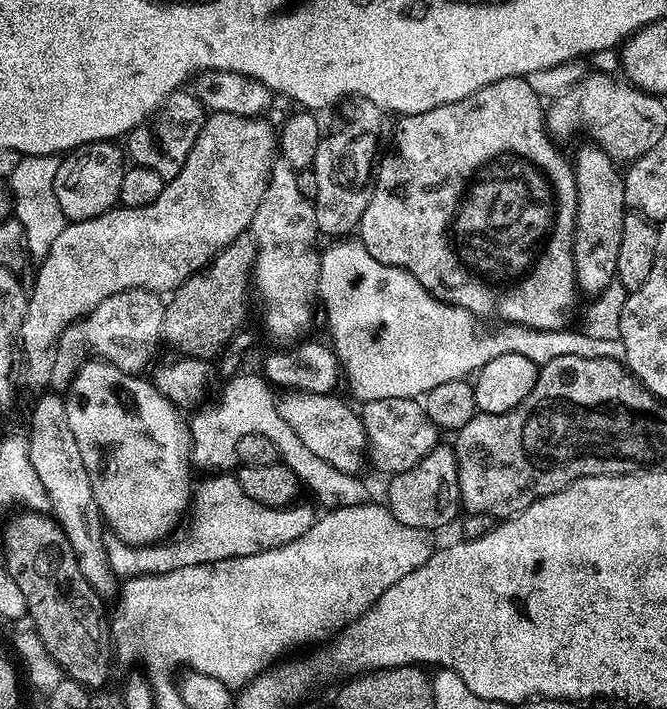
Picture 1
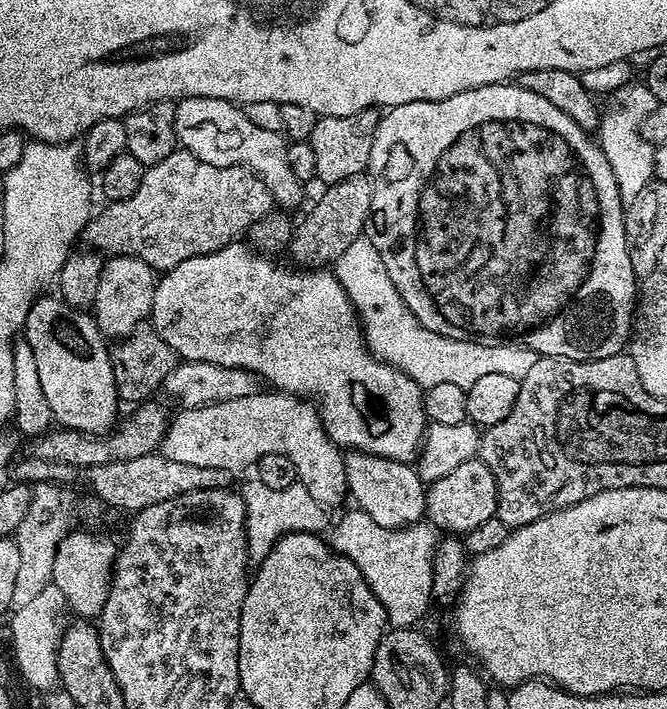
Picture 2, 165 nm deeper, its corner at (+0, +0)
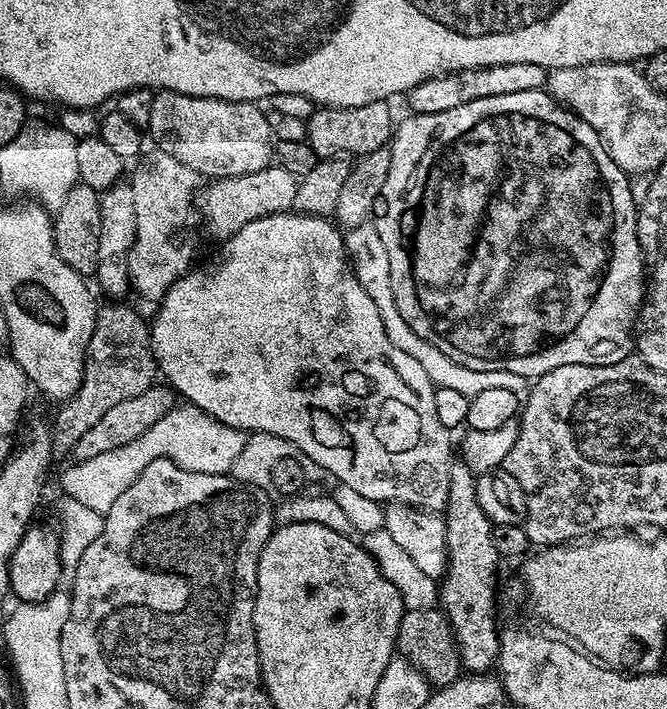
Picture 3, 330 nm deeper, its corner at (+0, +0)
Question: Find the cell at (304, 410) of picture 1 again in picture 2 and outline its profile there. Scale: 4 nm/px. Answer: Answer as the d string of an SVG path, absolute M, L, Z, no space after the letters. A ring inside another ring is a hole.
M349 451L343 457L346 466L348 496L356 499L355 507L370 514L374 522L387 528L402 528L417 523L425 515L425 481L420 479L411 463L391 460L385 456L370 456L366 452Z

